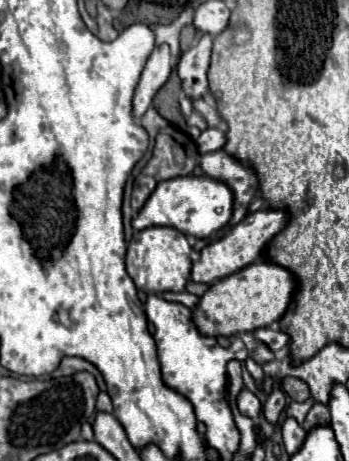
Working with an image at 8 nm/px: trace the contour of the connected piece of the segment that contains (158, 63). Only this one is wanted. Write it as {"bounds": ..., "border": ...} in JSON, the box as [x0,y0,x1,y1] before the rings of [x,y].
{"bounds":[133,45,171,119],"border":[[[159,45],[153,49],[151,57],[147,59],[147,65],[141,73],[139,85],[135,89],[135,97],[133,97],[133,115],[139,119],[149,107],[151,101],[155,97],[155,93],[159,91],[159,87],[169,79],[171,73],[171,53],[169,53],[169,45]]]}

